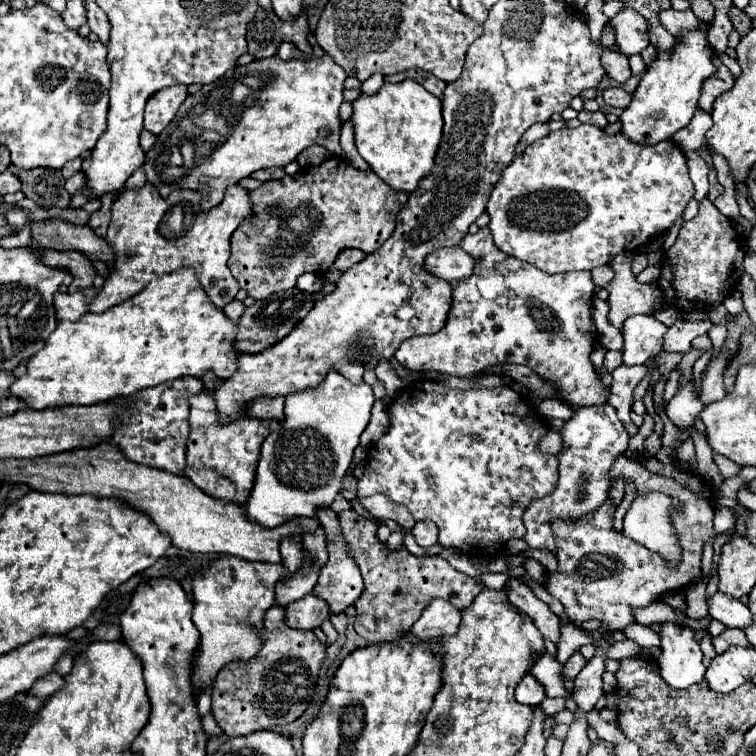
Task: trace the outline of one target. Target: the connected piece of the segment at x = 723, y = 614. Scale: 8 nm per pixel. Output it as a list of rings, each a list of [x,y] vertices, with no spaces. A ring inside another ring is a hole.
[[[715,593],[709,601],[709,615],[717,621],[721,621],[725,627],[737,627],[737,629],[745,629],[749,627],[749,623],[753,623],[751,619],[751,611],[747,605],[743,605],[737,599],[731,599],[727,595]]]

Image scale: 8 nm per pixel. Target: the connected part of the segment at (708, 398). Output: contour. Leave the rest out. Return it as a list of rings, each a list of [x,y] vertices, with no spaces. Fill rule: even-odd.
[[[719,353],[709,365],[707,365],[707,371],[703,375],[703,391],[701,391],[701,401],[705,405],[713,403],[713,401],[719,401],[725,397],[725,389],[723,389],[723,371],[727,367],[727,355],[725,353]]]

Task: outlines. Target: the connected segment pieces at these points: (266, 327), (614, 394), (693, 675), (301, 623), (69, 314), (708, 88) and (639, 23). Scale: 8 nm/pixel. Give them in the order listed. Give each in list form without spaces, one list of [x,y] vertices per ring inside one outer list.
[[[297,287],[281,291],[281,295],[269,295],[269,299],[255,301],[251,307],[247,307],[243,317],[239,319],[239,333],[235,339],[237,349],[243,353],[261,353],[267,347],[279,343],[313,309],[313,303],[315,303],[313,293],[305,293]]]
[[[635,365],[635,367],[617,367],[613,373],[613,383],[611,383],[611,395],[609,395],[609,405],[617,409],[619,421],[625,425],[627,433],[631,437],[637,435],[639,427],[631,421],[631,395],[633,389],[639,385],[639,381],[647,375],[647,365]]]
[[[663,623],[659,635],[663,653],[657,663],[665,683],[675,689],[687,689],[693,683],[703,681],[703,653],[699,649],[699,641],[693,635],[693,629],[675,623]]]
[[[305,595],[285,607],[287,625],[293,629],[315,629],[329,617],[329,605],[317,595]]]
[[[93,287],[77,291],[77,293],[57,293],[55,295],[55,311],[57,311],[57,319],[81,319],[89,307],[89,303],[95,299],[97,291]]]
[[[713,55],[713,63],[715,63],[717,71],[715,71],[715,73],[705,81],[705,85],[701,87],[699,107],[701,107],[703,111],[711,111],[713,101],[715,101],[721,93],[729,91],[729,89],[733,87],[733,83],[735,83],[735,77],[733,77],[731,71],[729,71],[721,61],[719,61],[717,55]]]
[[[629,7],[621,9],[611,19],[611,25],[617,31],[617,45],[625,55],[641,53],[649,45],[647,23],[641,19],[641,15],[637,15],[637,11],[629,11]]]

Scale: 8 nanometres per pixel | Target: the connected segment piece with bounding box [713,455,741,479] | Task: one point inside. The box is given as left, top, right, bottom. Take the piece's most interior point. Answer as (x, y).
(727, 468)

